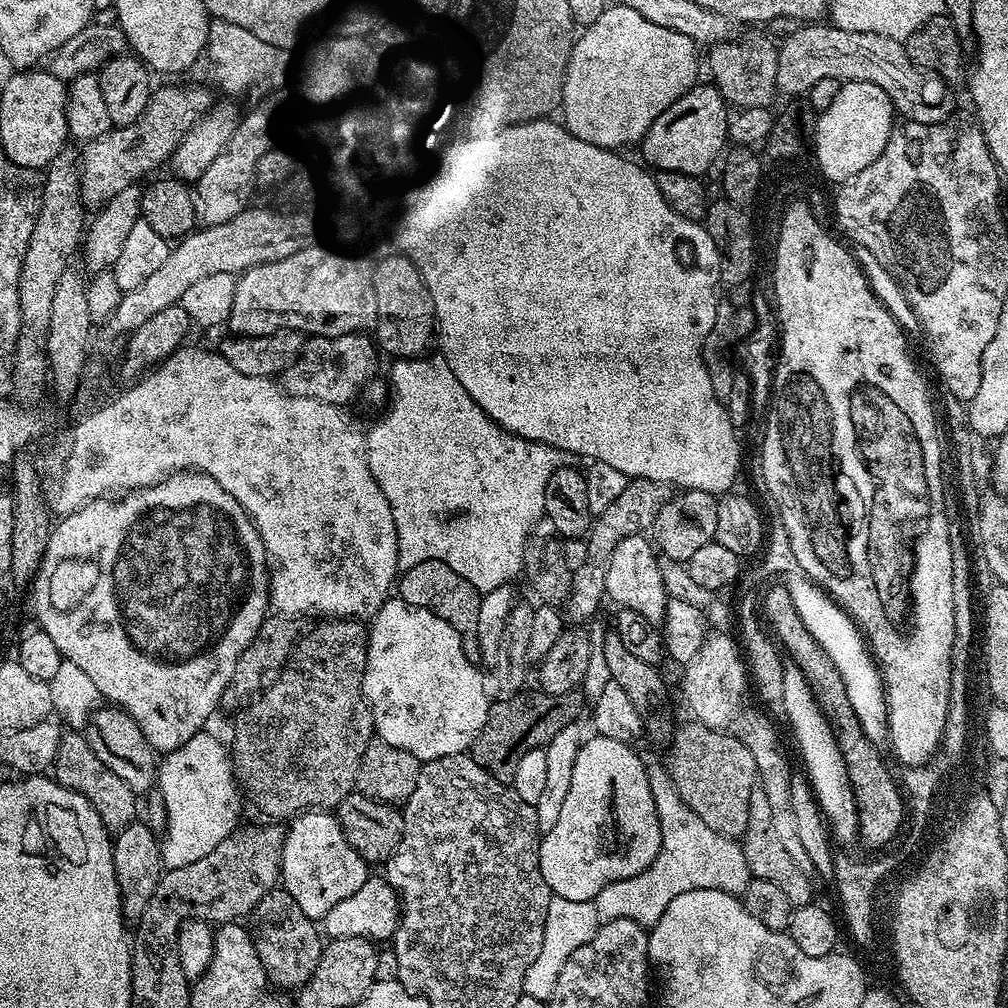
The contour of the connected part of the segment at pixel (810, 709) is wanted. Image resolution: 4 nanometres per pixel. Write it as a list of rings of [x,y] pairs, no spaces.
[[[780,649],[782,658],[782,672],[785,679],[785,709],[787,727],[792,728],[795,740],[804,762],[804,772],[809,780],[814,799],[830,829],[830,838],[838,838],[840,842],[850,842],[852,836],[859,836],[857,802],[854,798],[853,787],[850,786],[846,764],[842,759],[842,752],[838,748],[837,740],[826,722],[821,708],[817,705],[810,690],[809,683],[802,675],[798,664],[790,658],[787,651]]]

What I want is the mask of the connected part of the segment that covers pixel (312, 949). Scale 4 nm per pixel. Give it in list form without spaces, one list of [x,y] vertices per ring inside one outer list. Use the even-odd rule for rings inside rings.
[[[282,886],[273,888],[256,903],[250,917],[250,931],[254,950],[258,950],[265,977],[271,983],[273,980],[278,987],[293,990],[299,990],[308,983],[320,961],[322,932],[317,921],[302,914],[302,906],[298,906]]]

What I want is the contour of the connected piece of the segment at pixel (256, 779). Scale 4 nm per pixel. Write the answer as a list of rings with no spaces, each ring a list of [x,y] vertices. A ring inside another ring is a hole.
[[[336,618],[331,622],[324,622],[321,628],[316,628],[312,633],[305,635],[303,639],[293,648],[288,661],[280,669],[278,675],[263,689],[259,698],[253,699],[244,711],[239,713],[240,721],[236,724],[236,733],[230,740],[230,755],[234,775],[239,787],[248,791],[248,796],[265,812],[265,817],[280,818],[276,816],[288,816],[295,818],[302,812],[313,810],[335,810],[344,801],[356,786],[358,778],[358,766],[366,754],[369,744],[374,740],[374,729],[372,727],[372,712],[368,709],[368,703],[364,700],[364,671],[366,670],[366,654],[368,653],[368,628],[356,618]]]

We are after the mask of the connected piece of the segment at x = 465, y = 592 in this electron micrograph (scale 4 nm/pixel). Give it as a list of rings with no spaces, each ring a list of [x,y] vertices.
[[[427,560],[418,562],[418,566],[403,569],[398,576],[398,596],[408,604],[419,608],[428,608],[438,618],[450,622],[454,630],[460,635],[462,650],[466,658],[474,665],[481,663],[480,647],[478,646],[478,606],[481,593],[476,591],[462,574],[450,570],[446,562],[441,560]]]

